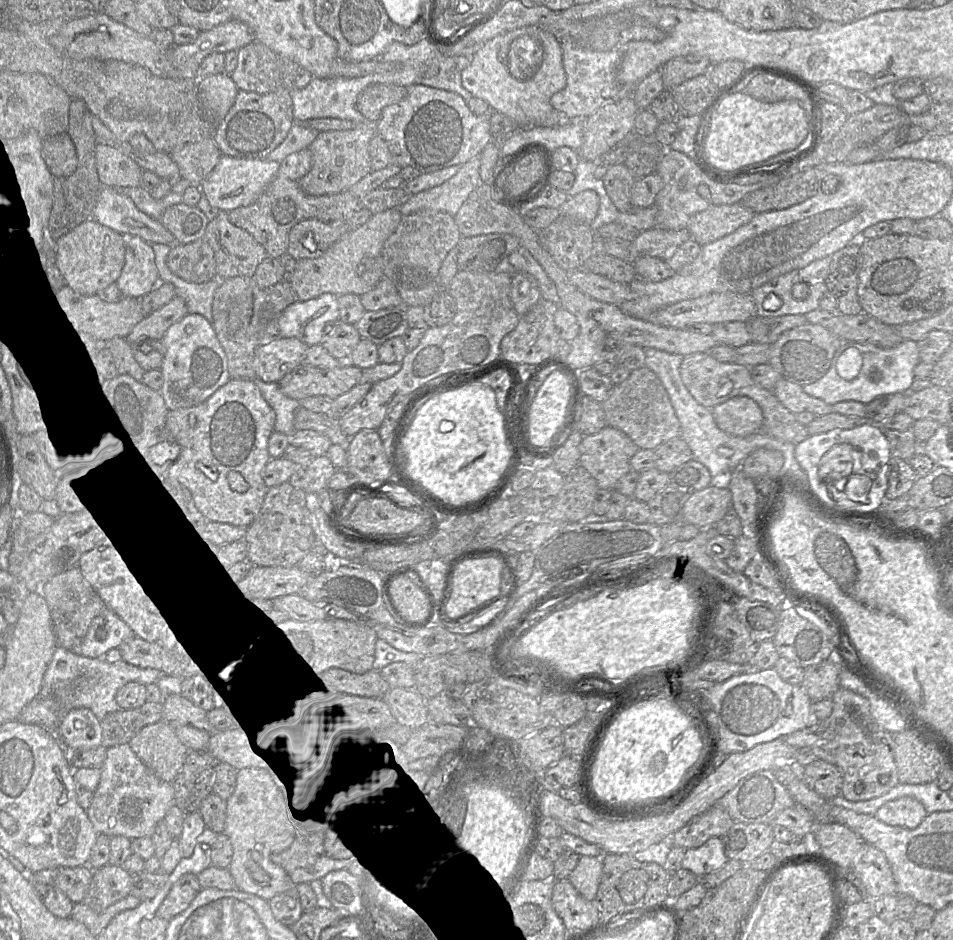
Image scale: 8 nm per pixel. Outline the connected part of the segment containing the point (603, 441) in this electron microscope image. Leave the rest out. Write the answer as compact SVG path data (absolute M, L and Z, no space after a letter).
M607 425L595 434L583 436L579 466L596 480L599 489L614 490L617 482L631 470L630 459L638 449L625 433Z

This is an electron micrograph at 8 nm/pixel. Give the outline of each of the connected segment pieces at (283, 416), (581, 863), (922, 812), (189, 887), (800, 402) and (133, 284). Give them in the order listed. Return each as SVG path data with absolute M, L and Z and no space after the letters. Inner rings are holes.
M254 378L253 381L275 412L274 431L290 435L295 430L294 416L300 407L299 401L284 395L275 382L265 383L258 378Z
M580 856L567 881L588 901L595 898L600 878L601 857Z
M902 796L883 804L874 816L888 825L914 829L927 816L927 811L917 799Z
M195 866L184 874L173 885L155 914L163 919L171 920L186 910L203 890L200 875L207 868L208 866Z
M783 377L778 380L772 391L782 405L794 414L807 411L818 416L834 411L832 405L806 394L803 386Z
M124 236L124 265L115 282L121 297L140 299L159 283L151 244Z

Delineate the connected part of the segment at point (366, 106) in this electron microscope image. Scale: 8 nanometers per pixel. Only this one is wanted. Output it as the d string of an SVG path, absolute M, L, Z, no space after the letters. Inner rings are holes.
M377 83L363 89L356 100L356 109L369 122L377 123L385 107L396 104L407 95L407 87Z

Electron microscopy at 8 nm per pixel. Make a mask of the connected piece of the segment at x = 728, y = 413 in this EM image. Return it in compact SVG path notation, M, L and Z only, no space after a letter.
M747 396L730 398L711 408L711 412L719 429L731 436L747 436L762 430L762 411Z

